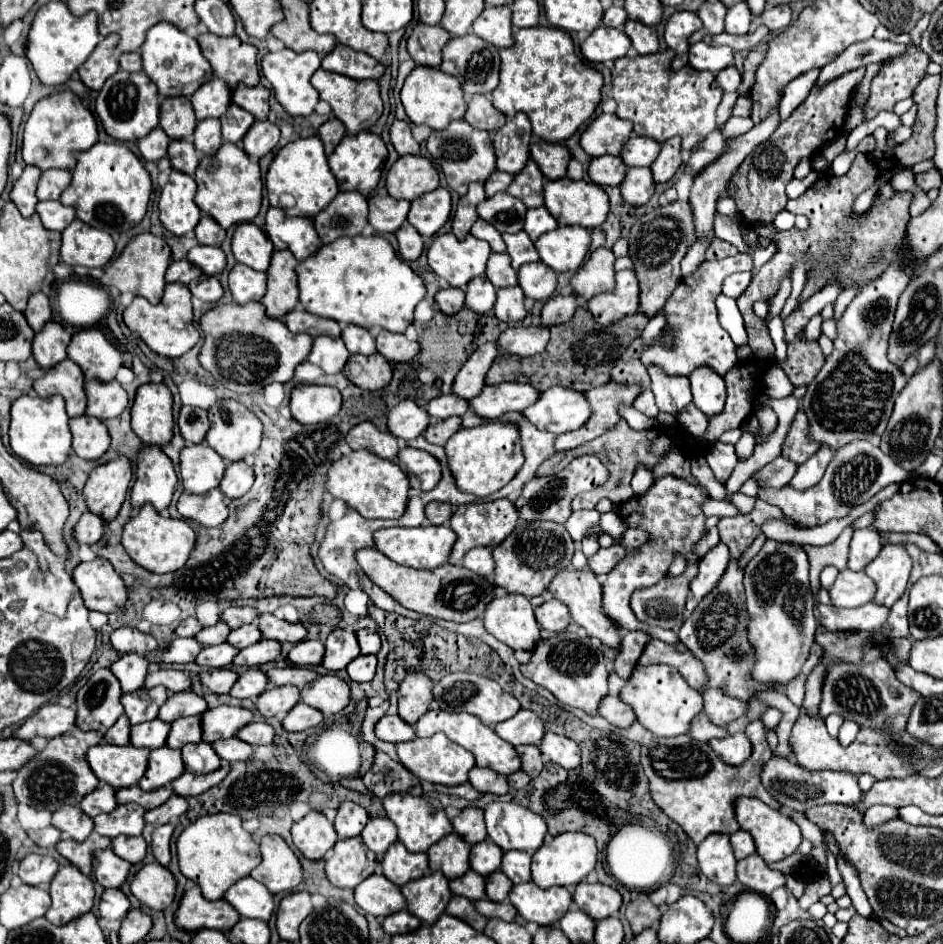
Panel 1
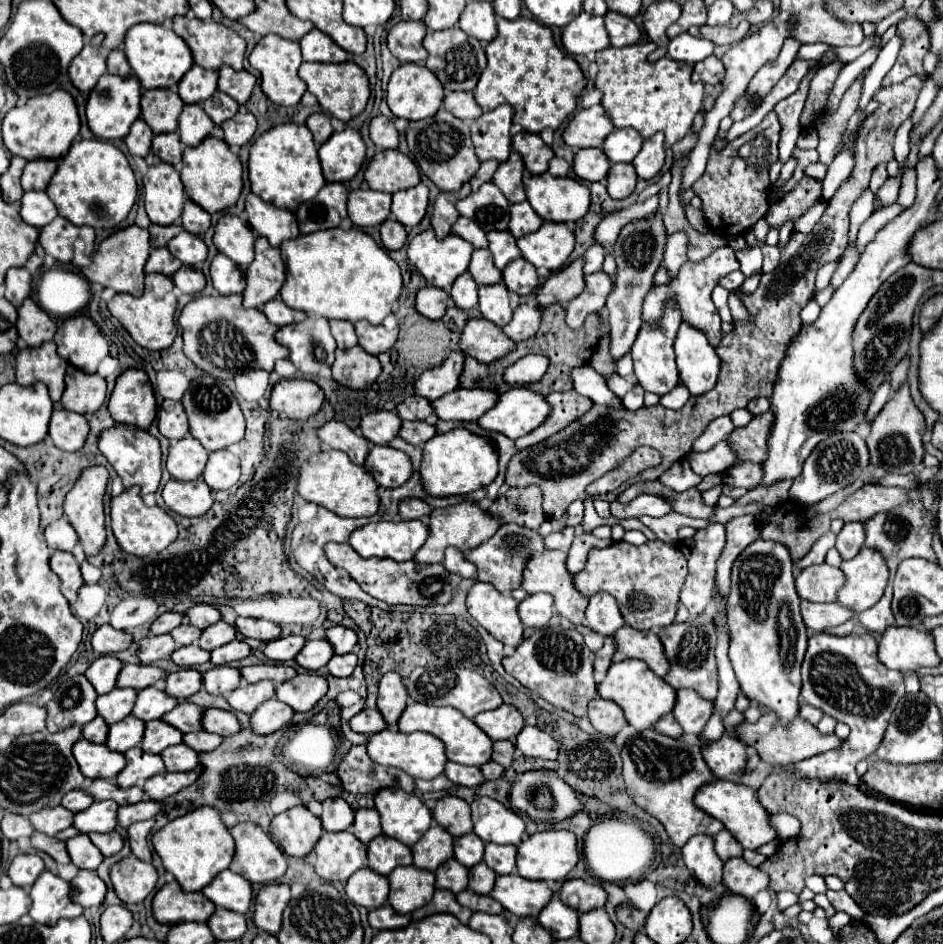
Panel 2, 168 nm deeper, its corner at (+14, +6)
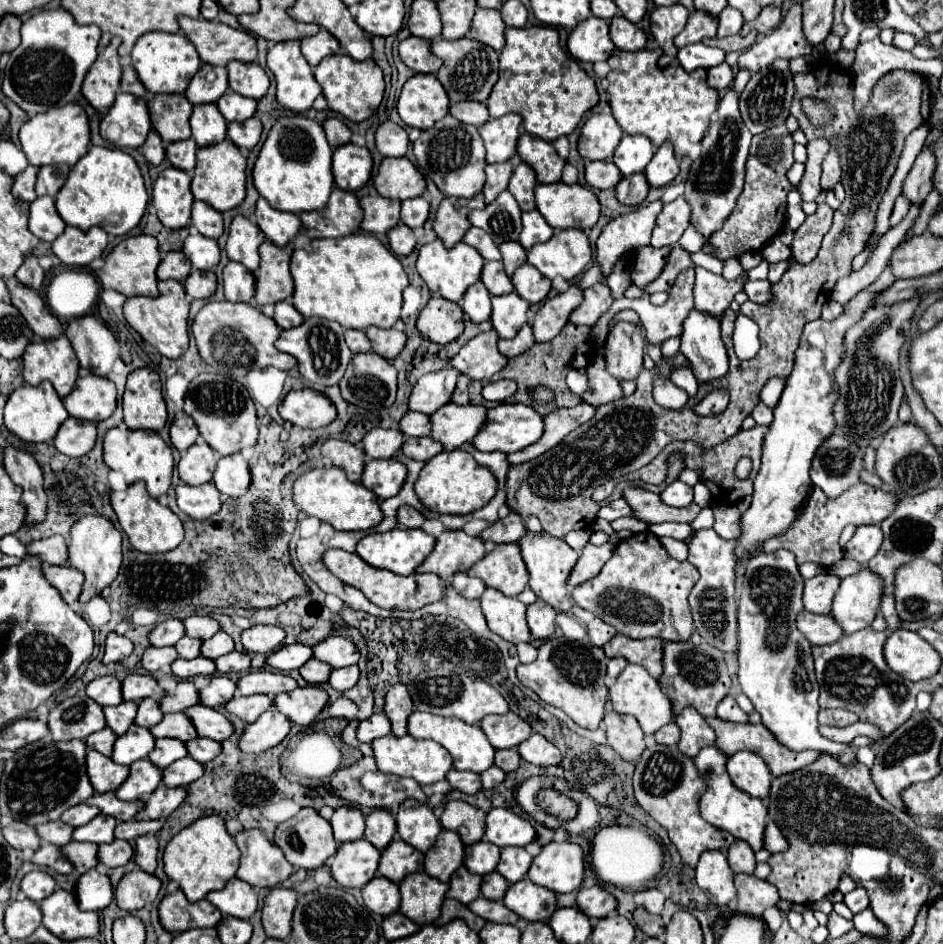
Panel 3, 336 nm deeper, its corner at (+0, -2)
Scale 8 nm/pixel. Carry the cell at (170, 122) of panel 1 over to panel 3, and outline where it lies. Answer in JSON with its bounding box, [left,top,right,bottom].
[149,95,193,143]

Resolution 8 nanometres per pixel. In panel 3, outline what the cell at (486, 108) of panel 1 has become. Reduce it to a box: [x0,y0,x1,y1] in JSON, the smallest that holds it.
[451,101,489,127]

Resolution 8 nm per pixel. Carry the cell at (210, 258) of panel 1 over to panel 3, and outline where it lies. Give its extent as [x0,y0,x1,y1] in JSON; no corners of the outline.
[183,235,219,271]

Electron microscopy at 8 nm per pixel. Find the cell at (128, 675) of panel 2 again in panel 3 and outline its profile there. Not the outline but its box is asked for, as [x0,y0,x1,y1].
[123,673,165,703]

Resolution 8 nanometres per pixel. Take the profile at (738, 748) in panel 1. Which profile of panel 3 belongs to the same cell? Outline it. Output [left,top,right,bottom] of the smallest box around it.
[727,751,771,799]

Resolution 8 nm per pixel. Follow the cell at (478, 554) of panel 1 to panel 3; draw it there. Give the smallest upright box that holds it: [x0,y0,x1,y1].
[451,571,487,599]

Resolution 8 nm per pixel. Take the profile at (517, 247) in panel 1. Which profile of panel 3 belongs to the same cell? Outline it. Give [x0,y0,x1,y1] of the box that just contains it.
[499,241,527,275]

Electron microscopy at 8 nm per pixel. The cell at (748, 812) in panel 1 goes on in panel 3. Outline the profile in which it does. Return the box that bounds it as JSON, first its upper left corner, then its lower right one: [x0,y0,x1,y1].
[695,747,767,851]

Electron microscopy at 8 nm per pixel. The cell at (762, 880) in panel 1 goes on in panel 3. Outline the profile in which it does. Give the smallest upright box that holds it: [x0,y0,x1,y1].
[735,875,779,917]

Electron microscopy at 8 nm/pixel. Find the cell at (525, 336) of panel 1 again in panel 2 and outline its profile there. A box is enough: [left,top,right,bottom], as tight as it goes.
[459,319,515,363]

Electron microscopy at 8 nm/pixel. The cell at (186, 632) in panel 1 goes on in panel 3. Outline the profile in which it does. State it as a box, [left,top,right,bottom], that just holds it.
[149,619,185,647]

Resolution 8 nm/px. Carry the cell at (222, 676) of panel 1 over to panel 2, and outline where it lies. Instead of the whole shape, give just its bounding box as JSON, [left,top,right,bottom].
[165,669,201,701]

